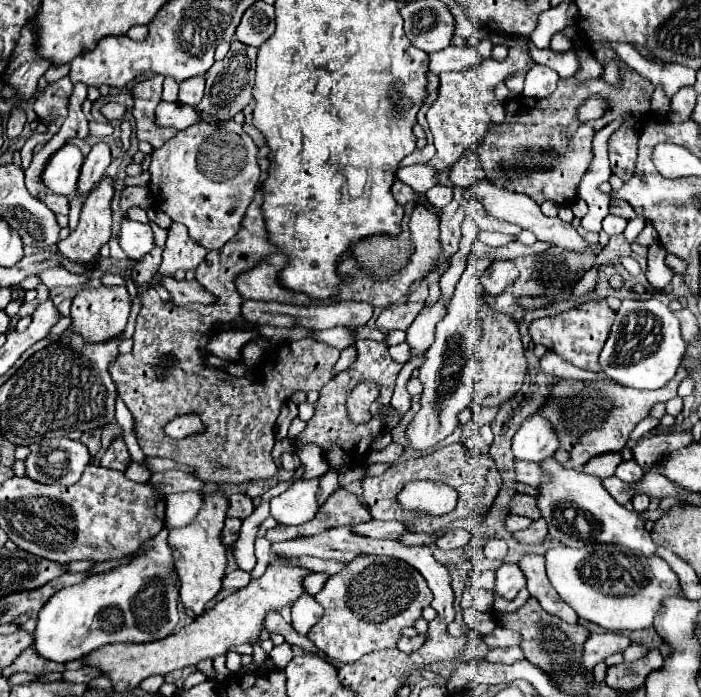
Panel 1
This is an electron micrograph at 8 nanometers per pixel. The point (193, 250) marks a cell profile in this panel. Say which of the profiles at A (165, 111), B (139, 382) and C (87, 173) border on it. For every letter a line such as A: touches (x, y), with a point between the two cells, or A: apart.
A: apart
B: touches (202, 260)
C: apart

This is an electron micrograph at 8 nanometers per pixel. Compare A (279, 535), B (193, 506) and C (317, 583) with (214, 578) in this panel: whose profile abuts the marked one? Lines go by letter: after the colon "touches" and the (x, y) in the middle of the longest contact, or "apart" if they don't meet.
A: apart
B: touches (192, 518)
C: apart

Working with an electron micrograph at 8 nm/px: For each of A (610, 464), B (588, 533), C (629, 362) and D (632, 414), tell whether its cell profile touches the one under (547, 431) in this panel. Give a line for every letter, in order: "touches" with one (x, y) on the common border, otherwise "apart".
A: apart
B: touches (545, 457)
C: apart
D: touches (554, 431)

